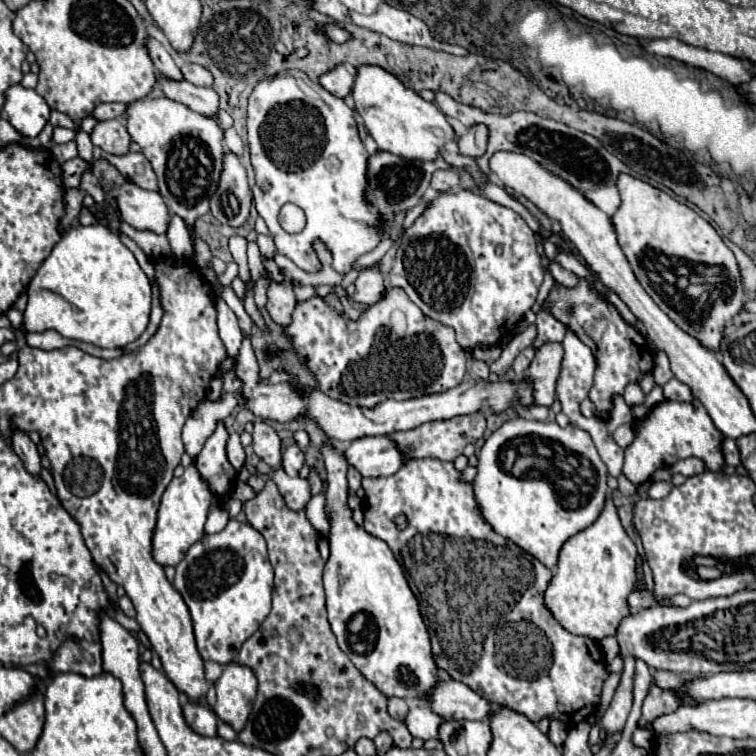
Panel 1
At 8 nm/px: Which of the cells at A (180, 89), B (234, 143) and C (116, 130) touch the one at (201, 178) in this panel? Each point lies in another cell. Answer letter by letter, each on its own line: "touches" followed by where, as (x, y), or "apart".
A: touches (188, 107)
B: touches (223, 140)
C: touches (127, 129)

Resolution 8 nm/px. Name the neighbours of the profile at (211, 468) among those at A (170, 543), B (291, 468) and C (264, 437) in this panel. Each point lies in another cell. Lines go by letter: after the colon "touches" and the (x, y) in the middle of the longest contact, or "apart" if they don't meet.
A: touches (205, 480)
B: apart
C: apart

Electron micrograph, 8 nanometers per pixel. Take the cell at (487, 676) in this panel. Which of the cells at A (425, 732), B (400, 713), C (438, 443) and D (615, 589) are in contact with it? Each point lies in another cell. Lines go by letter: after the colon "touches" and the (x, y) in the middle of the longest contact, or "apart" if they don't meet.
A: apart
B: apart
C: touches (432, 457)
D: touches (558, 620)

